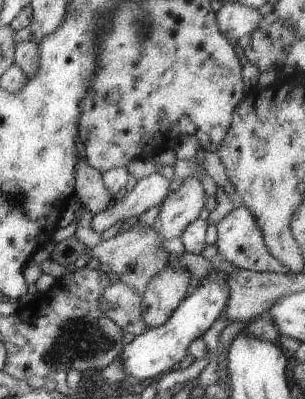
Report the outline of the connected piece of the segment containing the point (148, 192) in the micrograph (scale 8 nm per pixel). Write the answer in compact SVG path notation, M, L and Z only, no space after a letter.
M159 172L151 173L137 180L136 185L127 192L122 200L115 200L110 210L96 213L91 220L91 227L97 232L115 226L117 222L124 222L131 216L139 217L152 206L160 204L168 195L170 180Z

